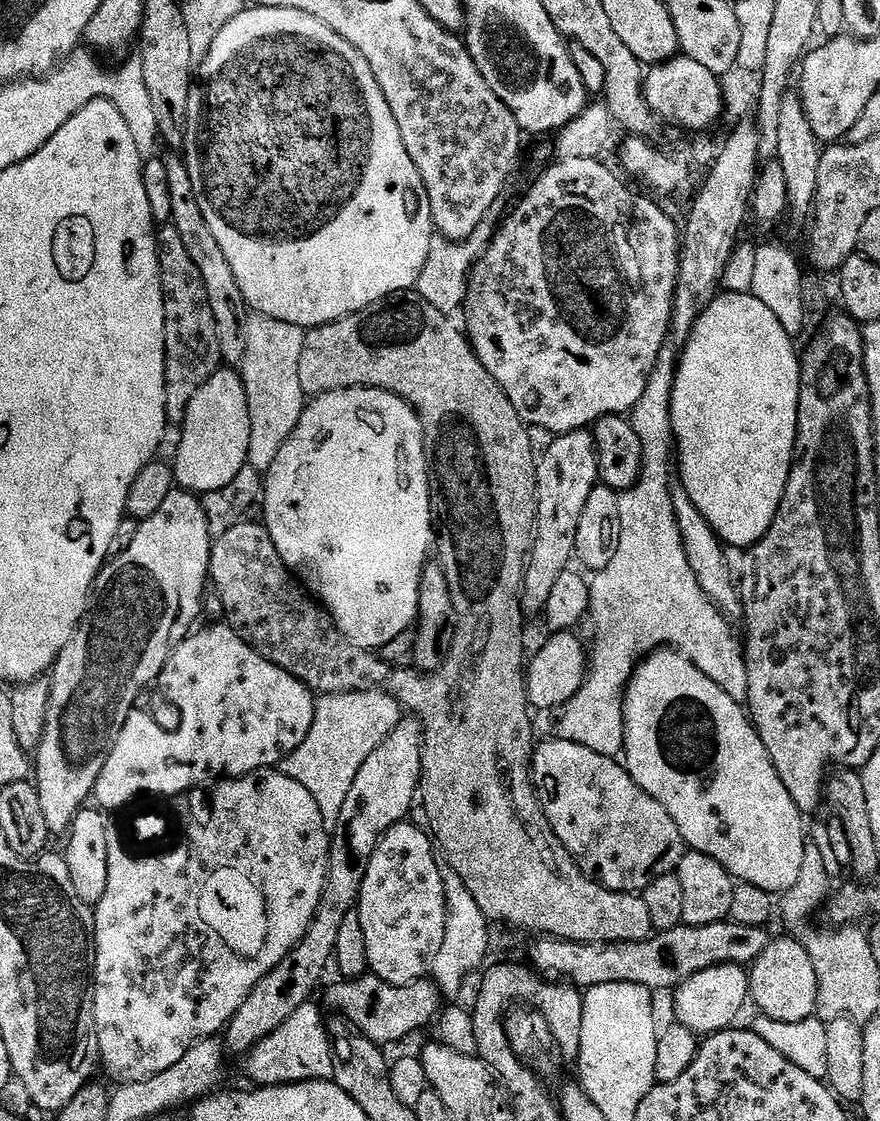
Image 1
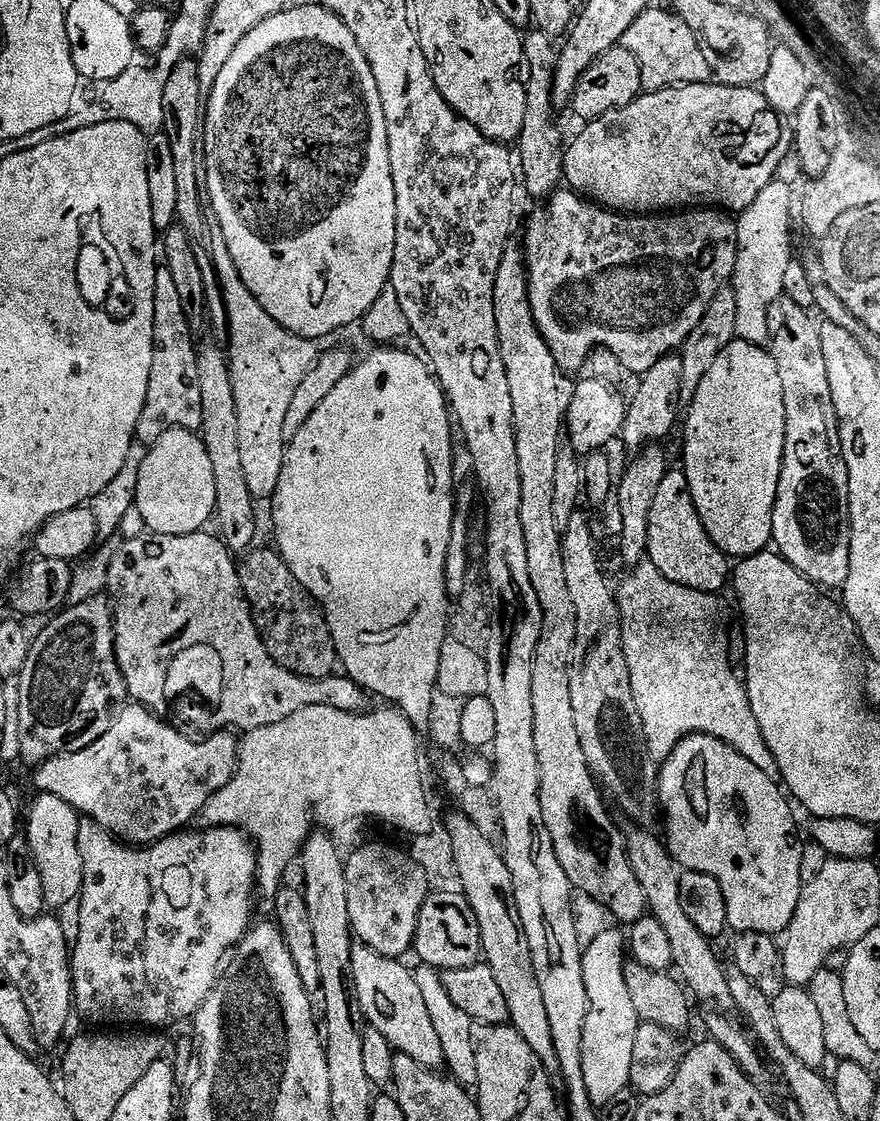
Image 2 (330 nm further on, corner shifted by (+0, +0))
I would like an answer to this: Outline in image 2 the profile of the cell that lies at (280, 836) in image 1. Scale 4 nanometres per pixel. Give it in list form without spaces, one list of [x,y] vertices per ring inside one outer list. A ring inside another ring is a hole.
[[[87,818],[81,819],[78,826],[78,854],[82,854],[82,870],[84,871],[84,889],[80,891],[80,899],[78,901],[78,909],[80,908],[80,925],[76,928],[76,940],[74,936],[74,947],[70,952],[70,967],[72,969],[72,999],[74,1001],[75,1011],[78,1013],[81,1021],[92,1024],[145,1024],[145,1029],[160,1030],[156,1028],[164,1028],[167,1024],[176,1024],[179,1020],[195,1017],[196,1011],[202,1006],[202,1002],[206,1002],[206,998],[210,994],[210,990],[215,986],[217,979],[222,971],[222,965],[225,963],[226,957],[231,953],[232,949],[240,943],[240,939],[244,937],[244,933],[248,931],[253,923],[252,917],[252,891],[258,888],[258,852],[254,847],[253,841],[241,829],[229,828],[227,826],[208,826],[205,832],[188,832],[192,830],[181,830],[173,832],[170,836],[156,841],[155,844],[147,846],[129,846],[123,840],[116,839],[111,832],[106,831],[101,824],[95,824]]]

